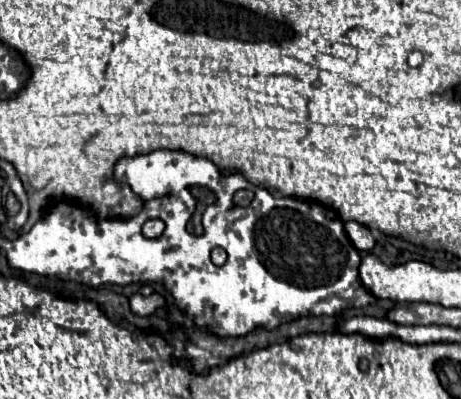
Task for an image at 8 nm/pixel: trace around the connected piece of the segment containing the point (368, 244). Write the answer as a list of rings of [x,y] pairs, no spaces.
[[[347,222],[345,230],[347,230],[347,234],[353,240],[353,246],[357,250],[363,250],[363,252],[371,252],[373,250],[375,240],[373,240],[371,232],[365,226],[361,226],[359,222]]]

